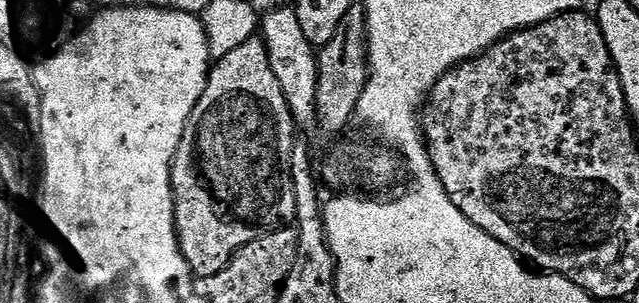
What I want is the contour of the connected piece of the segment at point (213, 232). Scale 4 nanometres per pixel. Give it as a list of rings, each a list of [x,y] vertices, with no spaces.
[[[257,36],[246,40],[246,44],[241,44],[238,48],[226,52],[226,56],[215,59],[214,65],[208,72],[206,88],[194,112],[188,117],[188,123],[182,132],[182,140],[178,144],[178,152],[172,161],[172,199],[176,205],[176,235],[182,256],[197,279],[209,278],[222,272],[222,268],[226,268],[232,255],[238,253],[246,244],[258,240],[263,234],[283,230],[295,223],[296,205],[294,204],[294,180],[292,179],[290,152],[294,152],[296,137],[298,137],[298,127],[292,118],[286,96],[282,92],[282,84],[278,84],[277,78],[274,77],[274,68],[270,68],[270,56],[266,56],[266,44],[263,38]]]

